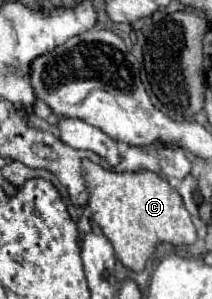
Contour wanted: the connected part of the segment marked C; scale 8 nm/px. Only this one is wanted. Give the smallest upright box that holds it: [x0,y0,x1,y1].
[84,160,196,272]

